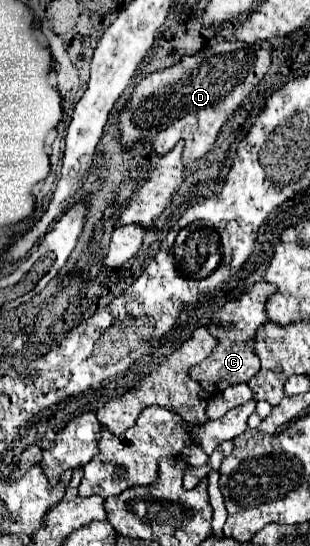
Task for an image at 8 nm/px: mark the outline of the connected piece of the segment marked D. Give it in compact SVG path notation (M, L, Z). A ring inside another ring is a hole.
M221 41L213 43L209 47L203 47L197 55L185 57L177 65L151 73L147 75L133 91L131 101L125 105L121 111L121 123L119 131L123 135L121 143L123 145L135 145L141 139L147 139L153 143L155 153L165 155L175 147L179 139L187 143L187 161L195 161L203 157L217 141L217 135L221 127L227 123L227 119L235 113L235 109L245 101L245 97L251 93L253 87L259 85L263 75L267 73L271 65L271 55L273 55L273 45L267 41L259 41L255 45L247 45L243 41Z

